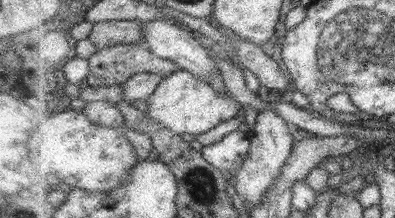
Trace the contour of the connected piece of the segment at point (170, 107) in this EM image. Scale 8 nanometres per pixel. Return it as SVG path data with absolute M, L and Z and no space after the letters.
M180 69L169 77L164 77L156 92L149 97L148 116L168 130L197 135L210 132L218 124L236 118L241 105L230 92L229 95L218 93L208 81Z

